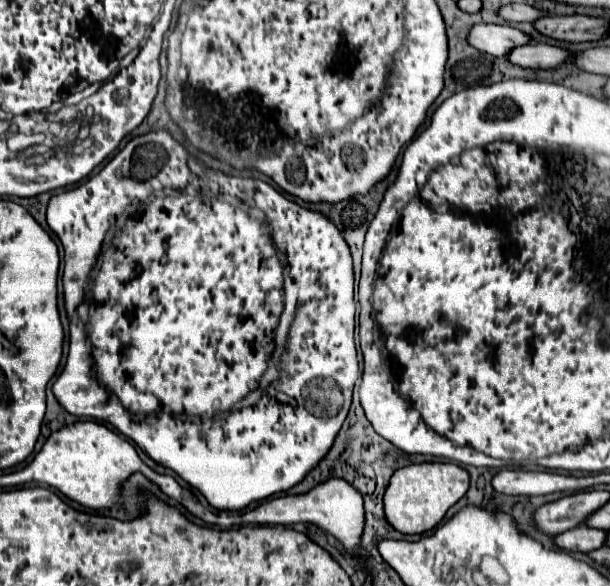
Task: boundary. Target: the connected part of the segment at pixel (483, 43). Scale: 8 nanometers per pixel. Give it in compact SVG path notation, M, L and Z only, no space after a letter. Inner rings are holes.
M477 24L471 28L469 44L481 52L493 56L507 56L513 48L525 46L531 42L531 36L509 26L509 24Z

